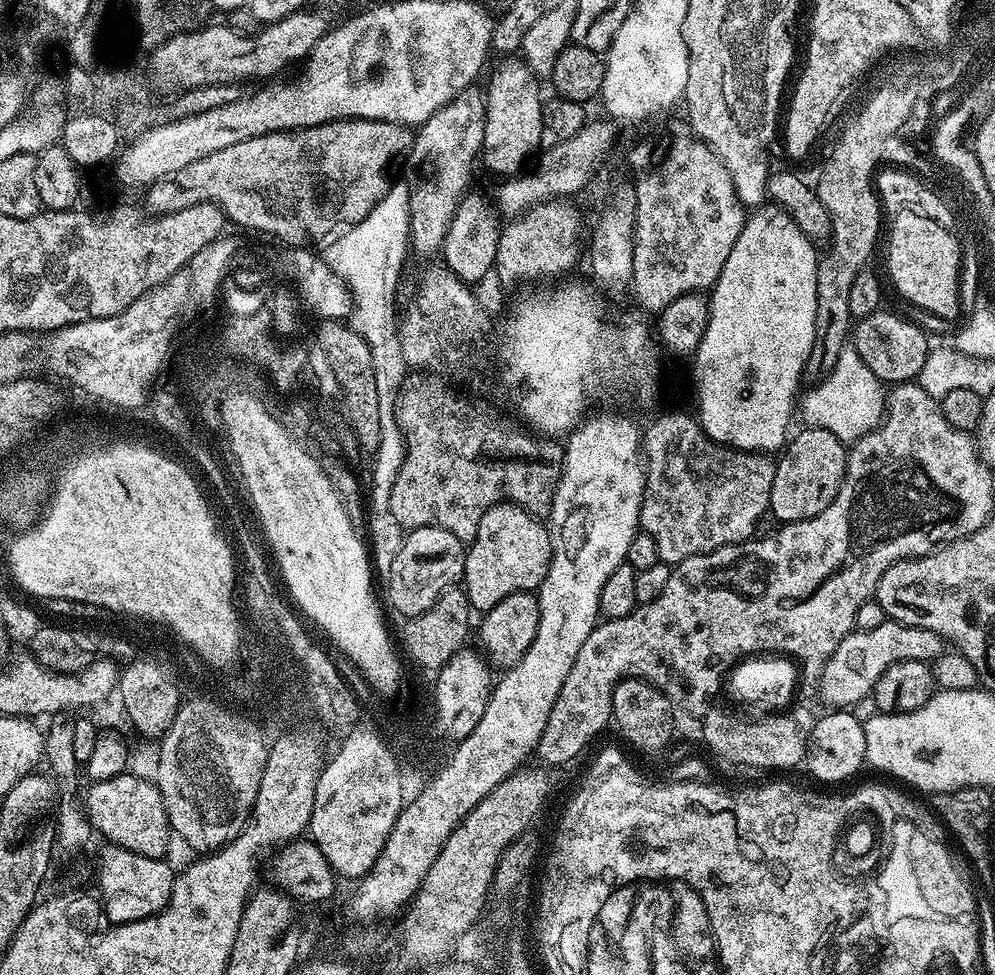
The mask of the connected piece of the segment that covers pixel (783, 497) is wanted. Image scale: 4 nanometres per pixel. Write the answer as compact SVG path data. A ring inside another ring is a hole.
M801 427L801 432L791 437L779 453L780 460L775 461L774 486L770 490L768 507L771 515L777 516L777 521L791 522L794 520L809 520L838 494L840 484L844 481L844 467L848 461L846 446L830 430L821 428Z

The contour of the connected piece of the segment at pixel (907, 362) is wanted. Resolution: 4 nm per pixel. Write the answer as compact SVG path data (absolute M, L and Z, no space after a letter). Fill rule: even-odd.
M877 310L874 314L855 321L850 332L851 347L858 350L862 362L866 362L866 366L870 366L870 370L874 370L874 374L885 385L895 386L915 381L924 368L930 343L918 325L884 311Z

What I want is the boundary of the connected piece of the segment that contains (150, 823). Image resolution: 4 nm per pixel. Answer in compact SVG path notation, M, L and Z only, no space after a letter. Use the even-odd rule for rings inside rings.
M123 774L109 781L91 783L86 790L86 809L89 822L109 844L117 844L134 854L163 860L169 854L168 839L174 833L168 827L168 815L162 794L151 779ZM89 788L89 790L88 790Z

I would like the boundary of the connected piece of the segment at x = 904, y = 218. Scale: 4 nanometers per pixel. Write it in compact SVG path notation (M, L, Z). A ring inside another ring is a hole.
M903 210L895 213L891 217L892 220L892 233L888 236L888 272L892 275L892 284L909 300L912 304L917 304L924 312L933 312L936 316L941 316L944 320L952 320L959 312L962 312L962 281L961 281L961 252L958 242L953 242L949 239L945 232L942 231L942 226L938 222L931 221L930 218L924 217L921 212L915 210Z

